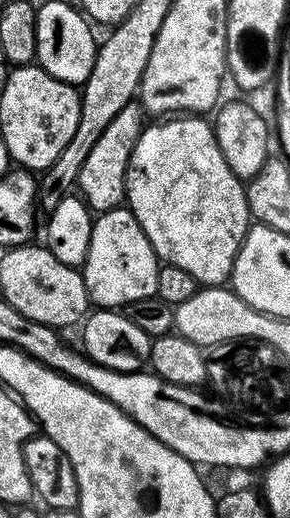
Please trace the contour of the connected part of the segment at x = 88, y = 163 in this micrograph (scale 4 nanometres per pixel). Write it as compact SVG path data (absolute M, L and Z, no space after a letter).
M132 101L104 128L100 140L92 147L92 152L84 159L84 168L80 168L80 176L76 187L77 193L91 211L117 210L126 202L126 173L130 167L130 157L136 148L138 138L144 129L144 111L137 101Z

